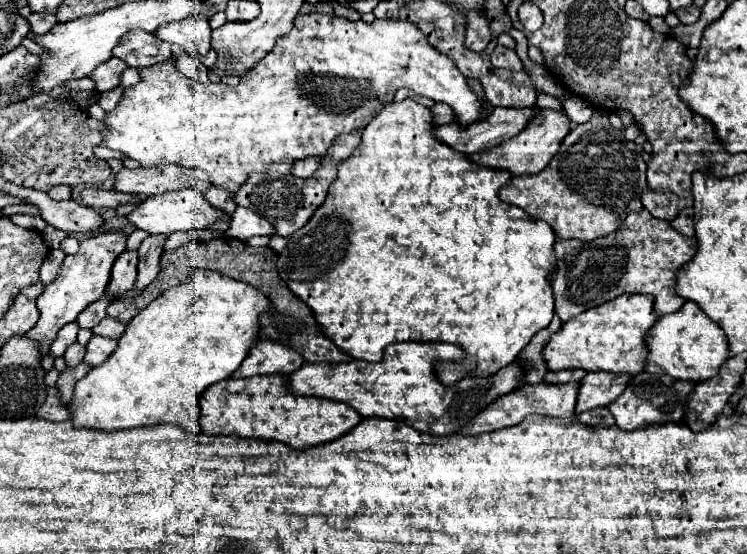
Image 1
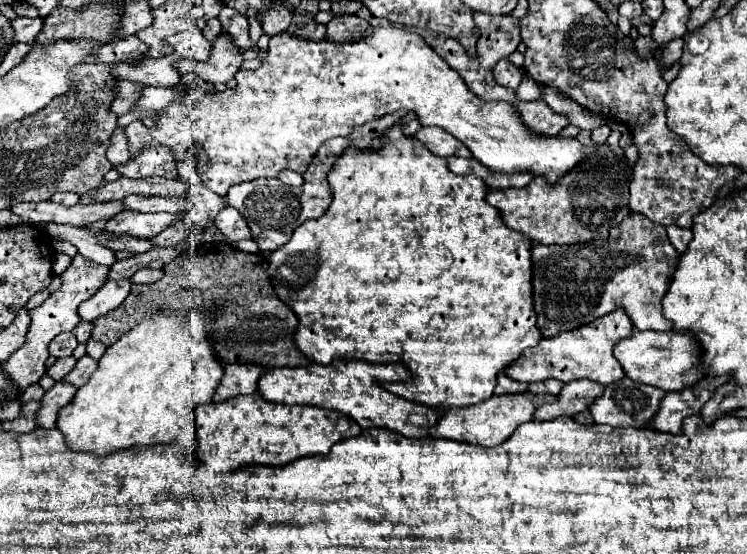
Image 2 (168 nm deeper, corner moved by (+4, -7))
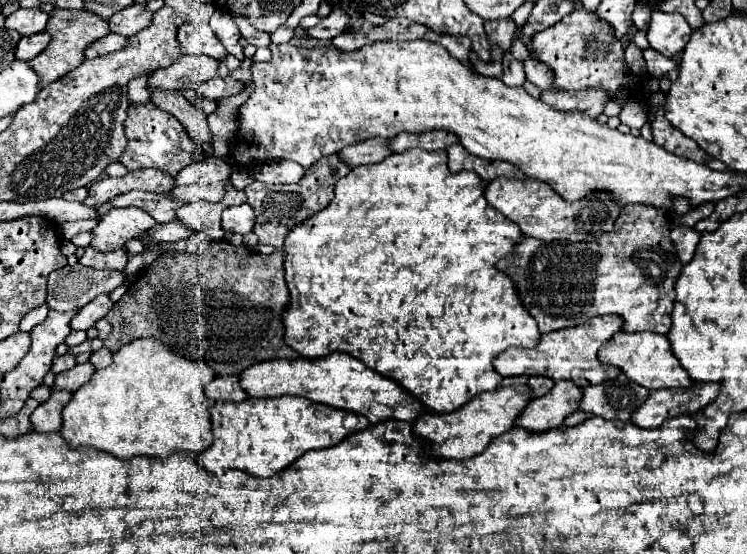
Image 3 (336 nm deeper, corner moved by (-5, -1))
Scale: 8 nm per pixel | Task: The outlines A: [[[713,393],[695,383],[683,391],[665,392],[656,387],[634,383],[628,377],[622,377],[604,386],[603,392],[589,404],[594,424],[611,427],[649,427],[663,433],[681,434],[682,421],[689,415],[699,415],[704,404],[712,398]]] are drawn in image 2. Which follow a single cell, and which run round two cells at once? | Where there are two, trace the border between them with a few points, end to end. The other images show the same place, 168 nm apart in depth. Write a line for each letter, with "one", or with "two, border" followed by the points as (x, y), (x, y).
A: two, border (665, 392), (659, 401), (655, 415), (645, 426)

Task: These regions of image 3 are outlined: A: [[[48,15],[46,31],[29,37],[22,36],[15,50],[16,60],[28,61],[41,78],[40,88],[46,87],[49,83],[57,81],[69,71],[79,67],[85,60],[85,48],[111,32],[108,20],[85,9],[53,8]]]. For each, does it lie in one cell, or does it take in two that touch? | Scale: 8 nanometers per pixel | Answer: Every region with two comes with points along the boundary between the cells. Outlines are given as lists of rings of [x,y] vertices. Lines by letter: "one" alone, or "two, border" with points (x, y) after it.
A: two, border (46, 31), (49, 39), (45, 48), (28, 62)

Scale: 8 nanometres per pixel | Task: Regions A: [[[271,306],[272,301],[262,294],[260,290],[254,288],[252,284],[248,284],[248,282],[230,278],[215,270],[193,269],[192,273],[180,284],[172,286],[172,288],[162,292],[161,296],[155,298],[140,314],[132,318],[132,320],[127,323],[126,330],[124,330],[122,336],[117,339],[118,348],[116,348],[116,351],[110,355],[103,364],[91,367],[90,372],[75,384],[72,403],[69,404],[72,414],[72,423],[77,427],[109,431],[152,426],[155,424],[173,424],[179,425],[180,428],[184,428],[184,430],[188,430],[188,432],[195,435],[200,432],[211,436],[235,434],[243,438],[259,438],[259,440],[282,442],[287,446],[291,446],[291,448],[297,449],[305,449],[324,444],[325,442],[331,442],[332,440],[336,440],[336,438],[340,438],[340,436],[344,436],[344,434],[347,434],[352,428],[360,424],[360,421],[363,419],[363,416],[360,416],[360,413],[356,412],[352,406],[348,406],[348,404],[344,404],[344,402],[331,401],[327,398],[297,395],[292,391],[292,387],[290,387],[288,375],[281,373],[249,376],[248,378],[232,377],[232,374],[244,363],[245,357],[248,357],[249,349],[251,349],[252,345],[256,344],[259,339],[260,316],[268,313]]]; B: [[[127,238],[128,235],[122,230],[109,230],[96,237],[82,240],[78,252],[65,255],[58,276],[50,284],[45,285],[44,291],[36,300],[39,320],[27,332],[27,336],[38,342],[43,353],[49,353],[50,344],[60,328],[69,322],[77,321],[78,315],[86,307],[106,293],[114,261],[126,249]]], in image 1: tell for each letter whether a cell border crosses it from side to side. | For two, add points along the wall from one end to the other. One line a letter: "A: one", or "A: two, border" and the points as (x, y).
A: two, border (231, 377), (216, 381), (199, 397), (198, 405), (200, 412), (198, 422), (202, 431)
B: one

